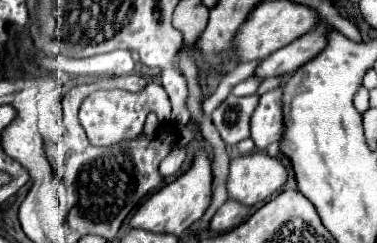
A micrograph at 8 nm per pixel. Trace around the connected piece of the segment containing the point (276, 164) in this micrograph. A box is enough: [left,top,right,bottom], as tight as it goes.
[226,153,288,207]

